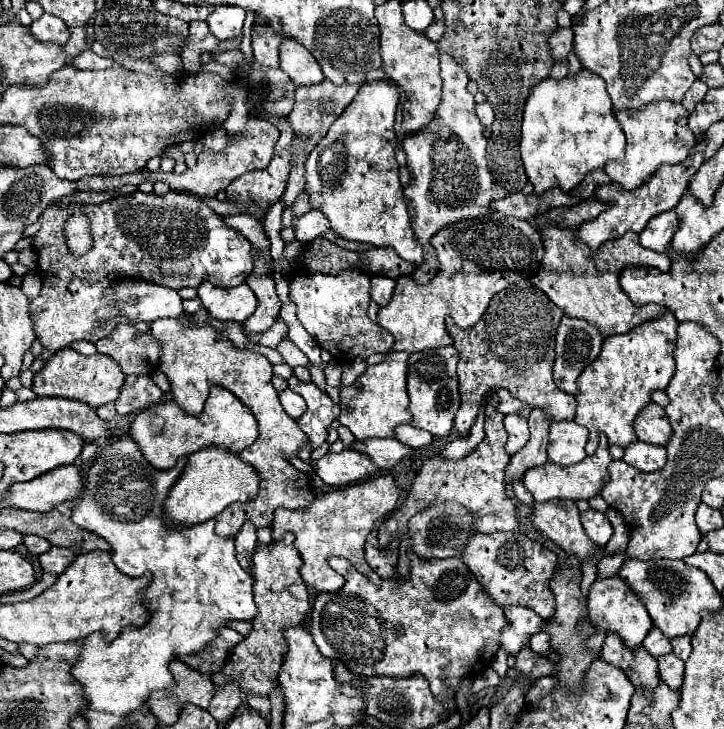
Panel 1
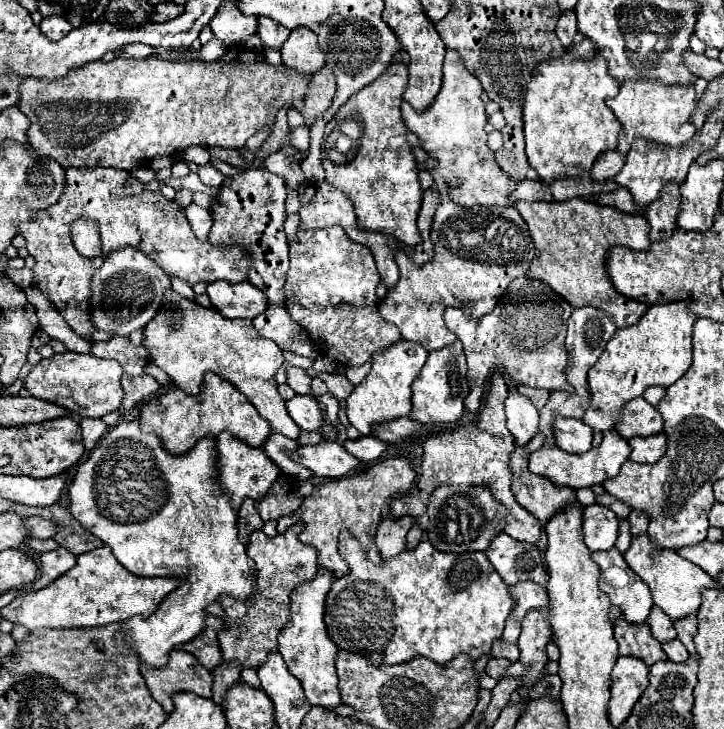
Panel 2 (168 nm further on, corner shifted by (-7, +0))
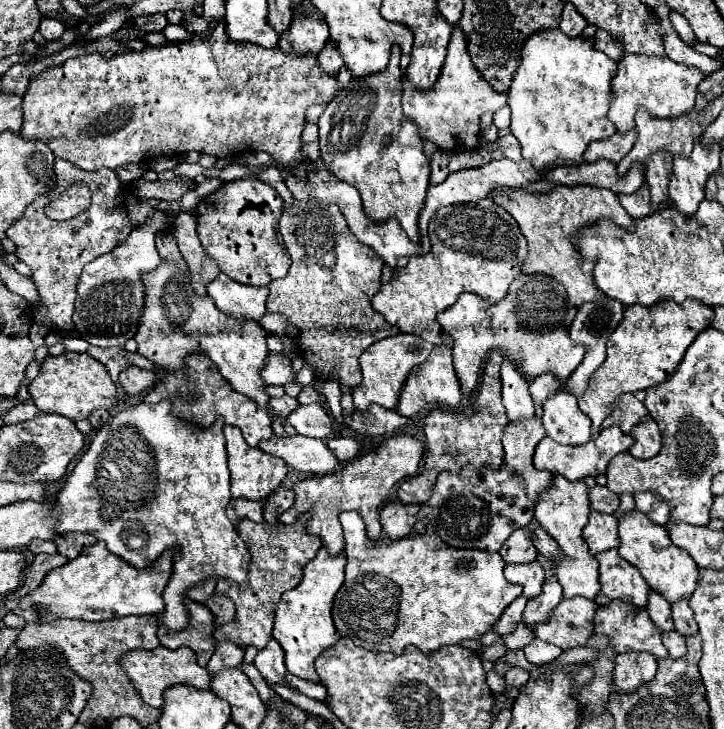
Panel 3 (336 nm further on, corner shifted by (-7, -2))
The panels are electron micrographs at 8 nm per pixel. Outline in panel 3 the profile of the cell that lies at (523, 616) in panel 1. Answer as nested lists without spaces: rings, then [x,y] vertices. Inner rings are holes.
[[[538,561],[534,563],[526,563],[526,565],[506,565],[504,575],[510,583],[522,585],[522,597],[526,599],[534,599],[542,593],[542,585],[544,585],[544,571],[540,567]]]

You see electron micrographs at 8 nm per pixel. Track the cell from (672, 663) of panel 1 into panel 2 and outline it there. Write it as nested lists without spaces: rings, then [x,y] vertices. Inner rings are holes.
[[[678,639],[662,643],[662,649],[666,651],[666,655],[668,655],[668,659],[670,659],[670,661],[686,661],[686,659],[688,659],[688,655],[690,655],[690,653],[686,651],[686,647],[684,647]]]

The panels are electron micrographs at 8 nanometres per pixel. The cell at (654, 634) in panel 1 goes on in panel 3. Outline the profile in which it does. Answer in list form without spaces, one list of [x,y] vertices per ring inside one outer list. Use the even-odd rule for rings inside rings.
[[[650,591],[646,611],[660,631],[664,631],[664,633],[674,631],[674,623],[672,623],[672,615],[670,615],[670,603],[666,603],[666,599],[662,599],[662,595],[658,595],[656,591]]]

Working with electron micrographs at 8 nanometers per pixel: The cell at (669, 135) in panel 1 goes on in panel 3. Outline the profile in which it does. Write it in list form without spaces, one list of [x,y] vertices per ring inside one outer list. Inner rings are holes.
[[[626,55],[618,61],[616,77],[612,79],[614,99],[610,103],[608,117],[620,133],[634,129],[634,115],[638,107],[644,107],[652,117],[674,119],[694,109],[696,87],[704,77],[698,75],[692,67],[682,67],[670,59],[646,59],[642,55]]]

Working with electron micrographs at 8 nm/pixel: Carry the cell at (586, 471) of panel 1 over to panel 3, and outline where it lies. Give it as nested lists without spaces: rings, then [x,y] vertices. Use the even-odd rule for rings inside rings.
[[[608,427],[602,429],[598,439],[590,439],[590,443],[586,443],[584,447],[566,447],[560,443],[550,441],[548,437],[544,437],[534,453],[534,467],[540,471],[550,471],[554,475],[562,475],[568,481],[580,481],[586,477],[598,477],[606,473],[606,467],[610,463],[610,459],[618,453],[628,451],[634,445],[634,439],[630,435],[624,435],[620,431],[620,427]]]

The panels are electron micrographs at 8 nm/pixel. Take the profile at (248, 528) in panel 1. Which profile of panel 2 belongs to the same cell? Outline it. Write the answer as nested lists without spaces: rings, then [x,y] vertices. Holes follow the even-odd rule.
[[[246,499],[242,503],[242,507],[238,509],[238,537],[240,541],[246,545],[248,543],[248,533],[262,529],[264,521],[256,509],[256,501],[254,499]]]

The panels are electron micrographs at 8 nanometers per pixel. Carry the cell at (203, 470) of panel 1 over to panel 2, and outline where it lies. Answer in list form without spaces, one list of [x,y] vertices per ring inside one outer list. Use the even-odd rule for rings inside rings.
[[[222,431],[216,437],[216,445],[218,445],[218,477],[220,477],[220,485],[222,485],[224,491],[228,491],[232,495],[234,509],[240,509],[240,505],[242,505],[242,501],[246,497],[252,497],[254,501],[260,501],[280,475],[280,469],[274,465],[274,461],[264,453],[264,449],[250,447],[250,445],[242,443],[240,439],[236,439],[228,431]]]

